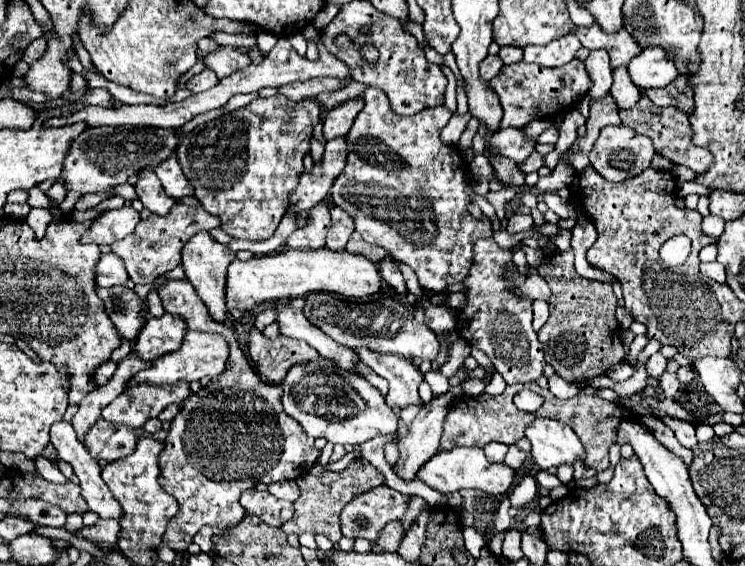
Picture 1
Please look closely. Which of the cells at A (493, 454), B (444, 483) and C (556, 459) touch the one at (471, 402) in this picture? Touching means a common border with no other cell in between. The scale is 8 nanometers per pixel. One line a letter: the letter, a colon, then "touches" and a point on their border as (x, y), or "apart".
A: touches (495, 441)
B: touches (459, 446)
C: touches (527, 426)

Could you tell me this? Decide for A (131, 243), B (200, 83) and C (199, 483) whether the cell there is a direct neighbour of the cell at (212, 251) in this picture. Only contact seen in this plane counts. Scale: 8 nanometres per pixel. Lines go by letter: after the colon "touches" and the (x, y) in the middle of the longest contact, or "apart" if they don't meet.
A: touches (187, 241)
B: apart
C: touches (204, 303)

